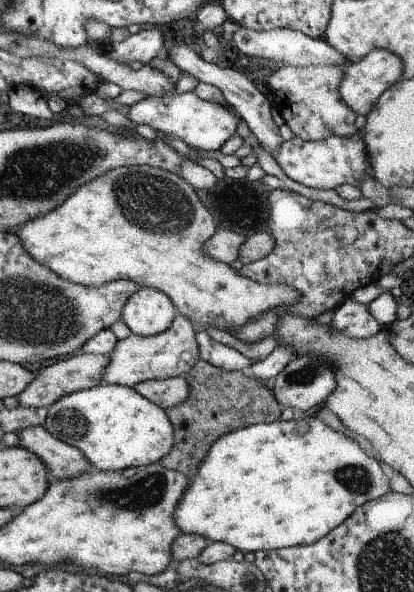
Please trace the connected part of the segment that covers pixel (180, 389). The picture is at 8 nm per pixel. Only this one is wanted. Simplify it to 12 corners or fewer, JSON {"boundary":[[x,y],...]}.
{"boundary":[[185,375],[134,386],[165,411],[189,397]]}

